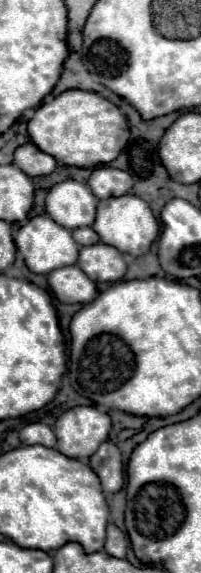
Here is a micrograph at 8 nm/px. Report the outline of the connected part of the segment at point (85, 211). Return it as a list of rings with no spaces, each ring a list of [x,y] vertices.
[[[66,179],[56,183],[46,195],[46,213],[66,229],[88,227],[94,223],[98,199],[86,183]]]

